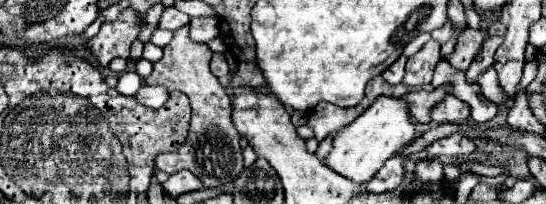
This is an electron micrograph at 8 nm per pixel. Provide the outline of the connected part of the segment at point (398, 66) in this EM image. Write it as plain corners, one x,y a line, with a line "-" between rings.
400,56
388,70
384,70
382,78
384,78
388,84
400,84
402,78
404,78
404,64
406,64
406,56

